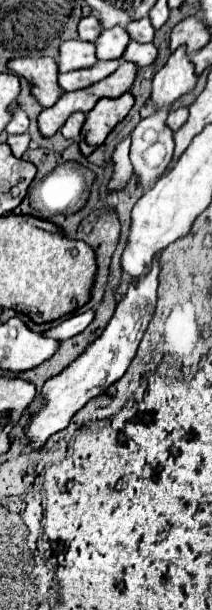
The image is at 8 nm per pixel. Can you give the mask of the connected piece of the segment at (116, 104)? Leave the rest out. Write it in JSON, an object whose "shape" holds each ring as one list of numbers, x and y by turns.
{"shape":[[124,93,118,99,102,97,98,105,86,115,86,123,104,123,104,139,106,139,108,133,116,127,116,123,120,123,128,115,132,105,134,97,130,93]]}

